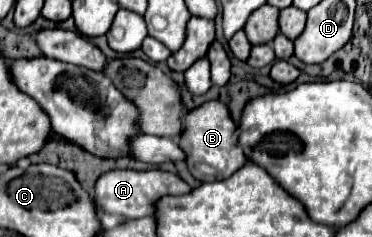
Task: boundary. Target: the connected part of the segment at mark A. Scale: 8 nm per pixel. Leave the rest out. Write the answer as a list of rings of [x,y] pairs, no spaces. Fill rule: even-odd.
[[[109,170],[101,174],[95,182],[93,202],[99,212],[119,214],[125,218],[143,218],[153,214],[153,200],[165,194],[185,194],[189,192],[189,184],[185,184],[177,174],[163,172],[163,170]]]

